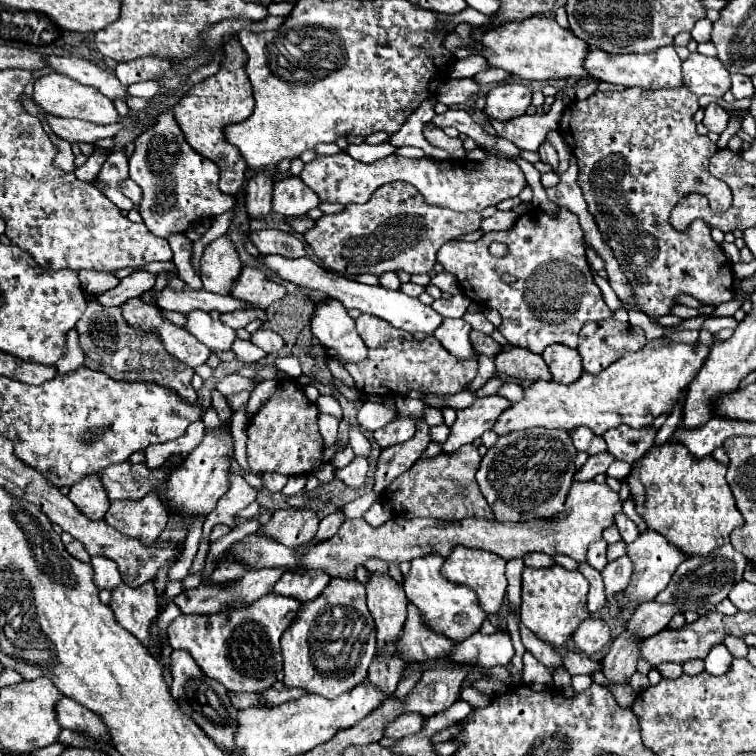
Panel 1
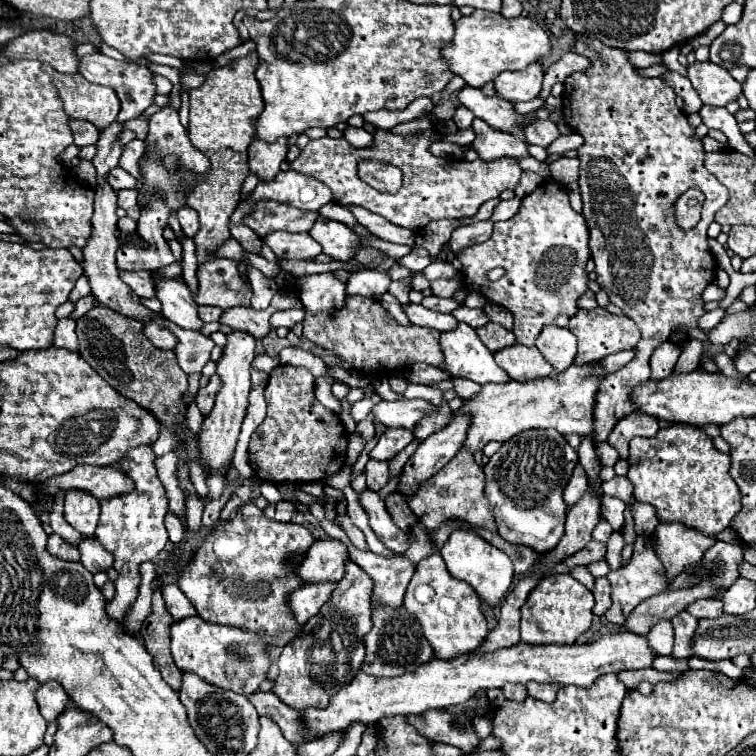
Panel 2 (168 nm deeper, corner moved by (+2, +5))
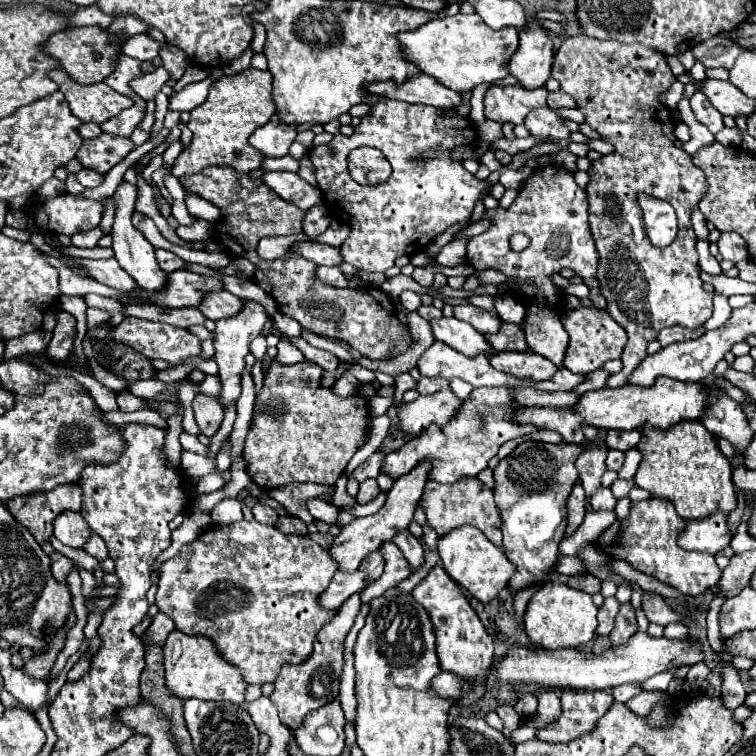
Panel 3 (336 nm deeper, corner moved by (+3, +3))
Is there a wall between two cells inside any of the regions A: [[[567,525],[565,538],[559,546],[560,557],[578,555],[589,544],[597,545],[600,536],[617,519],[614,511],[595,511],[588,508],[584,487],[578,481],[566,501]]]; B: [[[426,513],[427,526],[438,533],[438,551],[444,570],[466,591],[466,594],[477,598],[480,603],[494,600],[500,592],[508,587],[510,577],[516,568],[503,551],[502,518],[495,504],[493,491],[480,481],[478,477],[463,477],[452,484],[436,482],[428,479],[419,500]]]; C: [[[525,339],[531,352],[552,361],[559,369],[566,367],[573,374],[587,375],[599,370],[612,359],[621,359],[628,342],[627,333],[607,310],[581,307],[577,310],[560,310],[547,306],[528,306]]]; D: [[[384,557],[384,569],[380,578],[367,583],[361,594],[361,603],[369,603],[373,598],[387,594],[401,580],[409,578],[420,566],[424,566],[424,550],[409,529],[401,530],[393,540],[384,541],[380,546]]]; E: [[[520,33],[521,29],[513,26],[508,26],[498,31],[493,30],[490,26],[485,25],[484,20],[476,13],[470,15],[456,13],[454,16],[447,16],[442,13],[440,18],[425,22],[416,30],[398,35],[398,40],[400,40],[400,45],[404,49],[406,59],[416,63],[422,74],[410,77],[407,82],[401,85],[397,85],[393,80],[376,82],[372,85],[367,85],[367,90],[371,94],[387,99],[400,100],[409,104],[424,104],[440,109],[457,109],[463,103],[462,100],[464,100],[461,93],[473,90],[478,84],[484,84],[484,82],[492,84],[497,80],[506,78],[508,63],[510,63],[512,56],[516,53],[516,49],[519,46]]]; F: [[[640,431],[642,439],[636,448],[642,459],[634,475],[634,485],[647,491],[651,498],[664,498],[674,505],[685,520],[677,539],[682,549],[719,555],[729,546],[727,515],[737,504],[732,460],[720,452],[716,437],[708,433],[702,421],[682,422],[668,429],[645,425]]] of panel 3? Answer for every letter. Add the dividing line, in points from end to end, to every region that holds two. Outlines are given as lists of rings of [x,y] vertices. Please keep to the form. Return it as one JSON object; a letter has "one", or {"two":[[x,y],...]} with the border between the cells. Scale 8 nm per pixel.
{"A":{"two":[[588,508],[580,525],[570,535],[565,537]]},"B":{"two":[[439,537],[455,527],[469,524],[477,527],[502,549]]},"C":{"two":[[560,312],[560,321],[568,337],[568,345],[562,362],[563,366]]},"D":{"two":[[393,540],[405,557],[411,572]]},"E":{"two":[[422,73],[432,75],[438,81],[460,93]]},"F":{"two":[[727,514],[716,511],[701,519],[687,519],[685,521]]}}

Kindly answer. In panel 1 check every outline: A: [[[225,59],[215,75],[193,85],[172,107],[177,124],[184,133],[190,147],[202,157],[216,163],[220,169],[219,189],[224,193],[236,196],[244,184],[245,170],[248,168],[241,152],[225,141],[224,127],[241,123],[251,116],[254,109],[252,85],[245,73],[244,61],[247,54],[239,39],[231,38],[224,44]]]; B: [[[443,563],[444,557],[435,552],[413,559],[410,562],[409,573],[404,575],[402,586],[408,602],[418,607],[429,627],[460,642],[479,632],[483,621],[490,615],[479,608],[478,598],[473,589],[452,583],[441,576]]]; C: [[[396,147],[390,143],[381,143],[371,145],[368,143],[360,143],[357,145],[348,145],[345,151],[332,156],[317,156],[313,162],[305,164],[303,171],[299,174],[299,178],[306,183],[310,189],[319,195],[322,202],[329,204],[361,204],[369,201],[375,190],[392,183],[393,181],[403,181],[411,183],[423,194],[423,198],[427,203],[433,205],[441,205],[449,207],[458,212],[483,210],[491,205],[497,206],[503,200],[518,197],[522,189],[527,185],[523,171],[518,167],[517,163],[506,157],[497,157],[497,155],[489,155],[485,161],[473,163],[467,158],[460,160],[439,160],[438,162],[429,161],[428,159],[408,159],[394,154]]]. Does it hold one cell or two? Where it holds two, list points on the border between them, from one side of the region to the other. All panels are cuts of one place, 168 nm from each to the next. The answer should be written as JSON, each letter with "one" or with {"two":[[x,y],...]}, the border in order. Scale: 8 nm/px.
{"A":"one","B":"one","C":{"two":[[344,152],[347,152],[357,160],[368,163],[388,154],[393,154]]}}

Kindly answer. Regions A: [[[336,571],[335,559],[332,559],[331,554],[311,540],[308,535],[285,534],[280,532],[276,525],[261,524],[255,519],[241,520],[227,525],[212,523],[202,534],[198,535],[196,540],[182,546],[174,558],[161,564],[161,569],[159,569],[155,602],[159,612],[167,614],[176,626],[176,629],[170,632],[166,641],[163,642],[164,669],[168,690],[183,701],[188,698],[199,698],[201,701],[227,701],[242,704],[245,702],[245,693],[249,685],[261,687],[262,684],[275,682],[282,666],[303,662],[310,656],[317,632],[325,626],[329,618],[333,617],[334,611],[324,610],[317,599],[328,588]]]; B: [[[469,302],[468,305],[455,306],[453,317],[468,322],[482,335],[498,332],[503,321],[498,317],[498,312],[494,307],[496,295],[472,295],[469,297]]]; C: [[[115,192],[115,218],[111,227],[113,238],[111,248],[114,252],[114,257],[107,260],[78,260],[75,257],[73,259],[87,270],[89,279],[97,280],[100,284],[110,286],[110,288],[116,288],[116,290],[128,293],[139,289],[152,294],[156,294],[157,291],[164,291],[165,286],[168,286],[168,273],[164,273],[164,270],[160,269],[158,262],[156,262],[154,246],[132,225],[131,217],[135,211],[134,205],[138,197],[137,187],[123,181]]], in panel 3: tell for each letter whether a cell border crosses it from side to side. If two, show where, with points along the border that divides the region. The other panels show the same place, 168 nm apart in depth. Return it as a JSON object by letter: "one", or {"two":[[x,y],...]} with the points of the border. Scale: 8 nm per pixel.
{"A":{"two":[[176,629],[188,634],[209,637],[222,656],[240,671],[249,684]]},"B":{"two":[[470,304],[484,310],[497,316]]},"C":{"two":[[115,256],[115,260],[139,288]]}}

